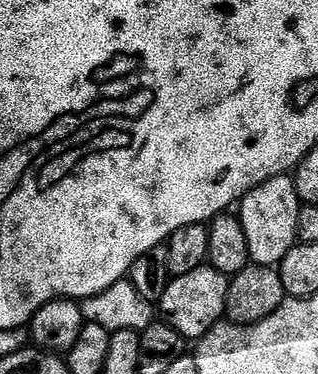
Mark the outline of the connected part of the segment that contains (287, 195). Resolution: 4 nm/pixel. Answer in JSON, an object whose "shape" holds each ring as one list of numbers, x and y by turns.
{"shape":[[288,174,276,175,266,183,260,183,253,190,248,191,239,201,239,218,241,229,247,239,247,249,249,258,258,268,273,269,284,261,287,253,298,242,299,216,297,217,297,207,299,200,297,197,297,188,294,180]]}

